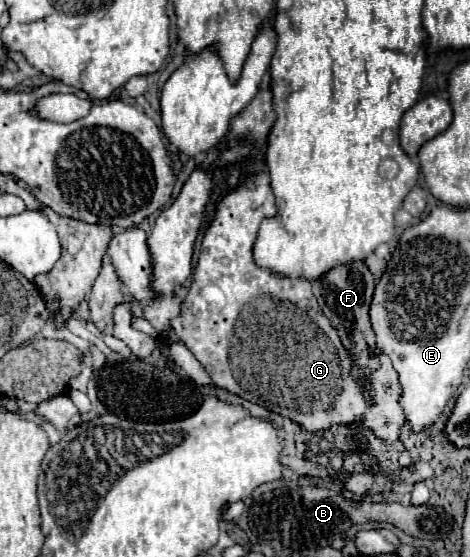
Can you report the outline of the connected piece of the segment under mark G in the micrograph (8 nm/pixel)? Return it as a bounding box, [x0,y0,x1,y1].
[171,174,407,444]

